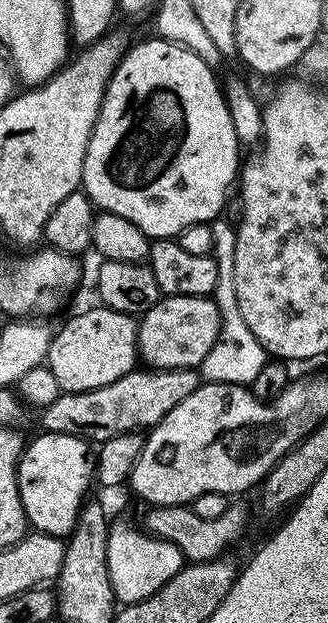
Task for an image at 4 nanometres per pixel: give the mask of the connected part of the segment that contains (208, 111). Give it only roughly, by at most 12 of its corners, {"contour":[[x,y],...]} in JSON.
{"contour":[[122,56],[83,191],[151,239],[222,216],[239,144],[215,69]]}

